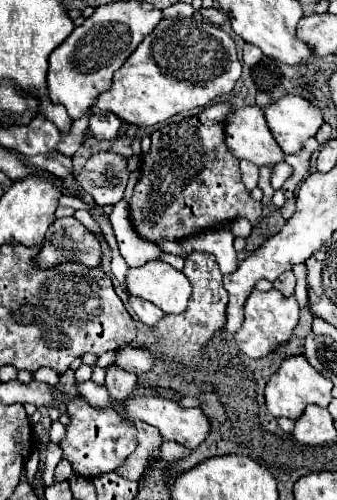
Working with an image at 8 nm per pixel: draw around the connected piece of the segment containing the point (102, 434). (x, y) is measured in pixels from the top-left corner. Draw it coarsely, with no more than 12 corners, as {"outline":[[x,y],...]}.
{"outline":[[81,397],[67,405],[63,457],[81,477],[117,469],[137,429]]}

